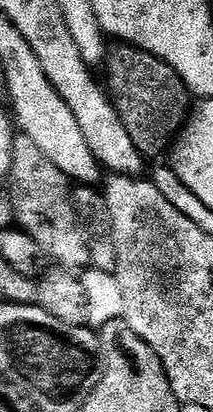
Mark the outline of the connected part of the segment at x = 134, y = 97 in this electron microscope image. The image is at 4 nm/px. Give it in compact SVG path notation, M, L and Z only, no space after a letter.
M118 45L115 51L113 48L107 54L105 71L104 87L108 98L118 110L120 121L124 129L128 129L138 152L143 157L158 155L162 150L165 152L171 146L172 137L182 130L192 107L192 96L176 69L136 46Z

